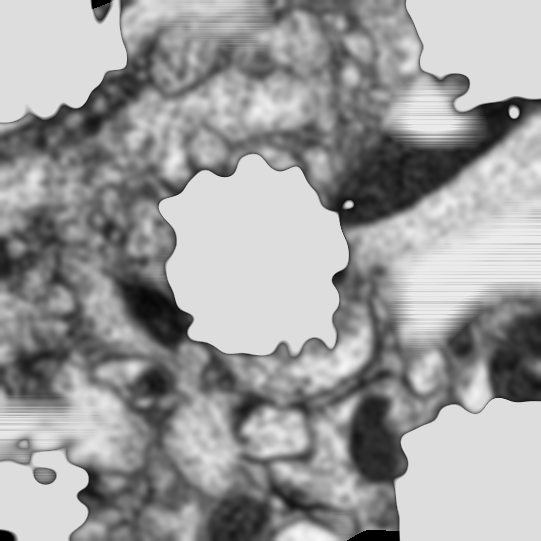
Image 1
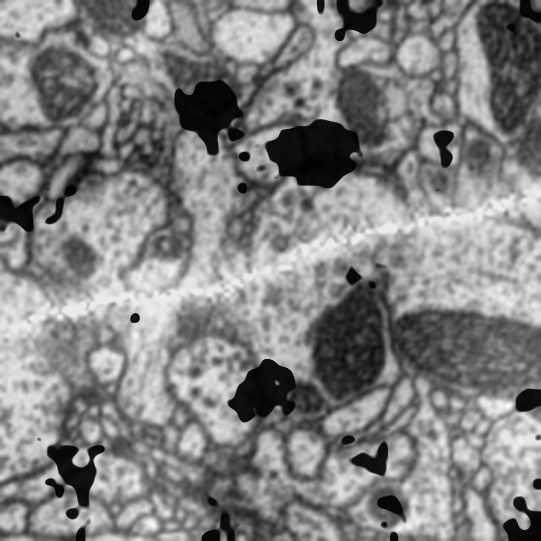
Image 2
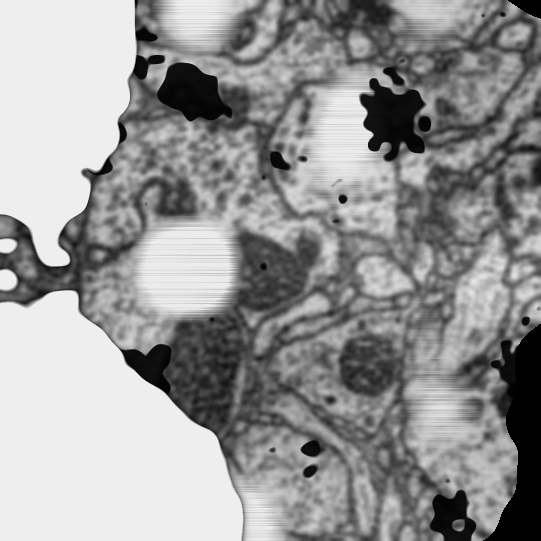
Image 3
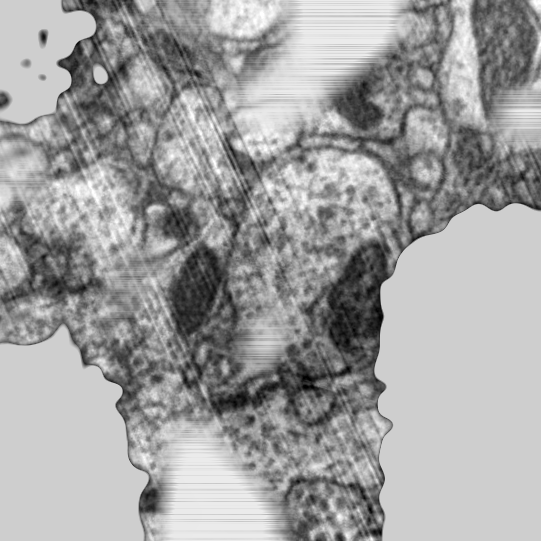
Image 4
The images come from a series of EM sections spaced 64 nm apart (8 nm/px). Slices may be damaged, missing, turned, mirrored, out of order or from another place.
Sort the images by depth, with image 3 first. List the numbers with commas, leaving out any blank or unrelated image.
3, 2, 1, 4

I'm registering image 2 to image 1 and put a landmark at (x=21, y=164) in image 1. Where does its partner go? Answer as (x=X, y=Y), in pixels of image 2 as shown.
(x=130, y=503)

